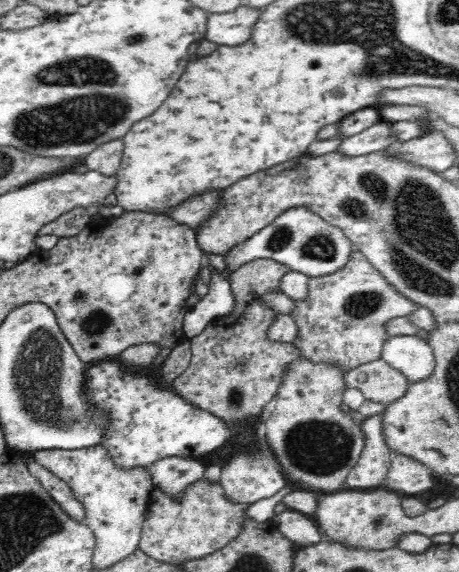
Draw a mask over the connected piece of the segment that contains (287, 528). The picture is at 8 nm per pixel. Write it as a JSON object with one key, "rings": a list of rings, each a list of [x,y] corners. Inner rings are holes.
{"rings":[[[288,510],[276,514],[272,523],[298,548],[314,546],[324,540],[318,526],[299,511]]]}

